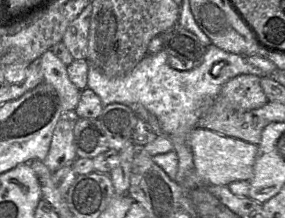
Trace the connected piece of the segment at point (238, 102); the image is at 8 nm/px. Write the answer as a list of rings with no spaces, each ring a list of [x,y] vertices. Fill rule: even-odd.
[[[241,74],[227,81],[220,95],[238,111],[257,109],[268,102],[260,84],[260,77],[251,74]]]

